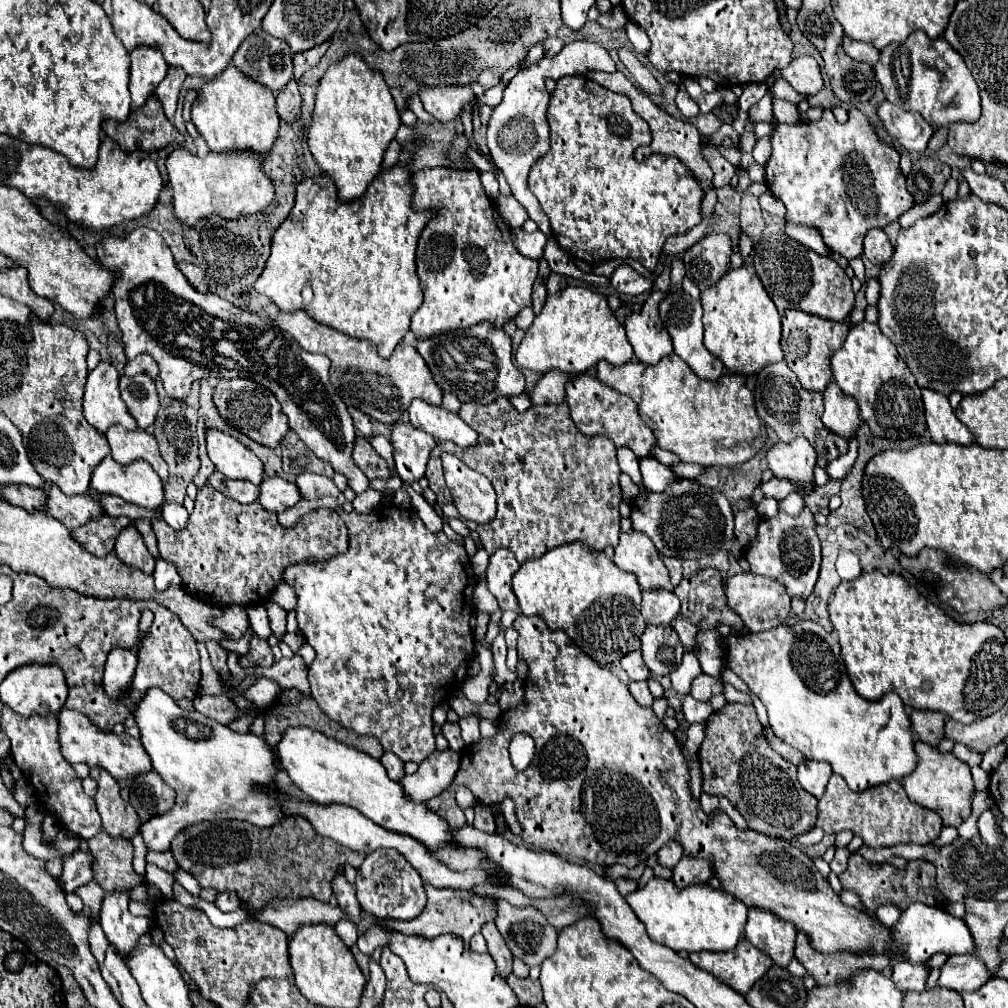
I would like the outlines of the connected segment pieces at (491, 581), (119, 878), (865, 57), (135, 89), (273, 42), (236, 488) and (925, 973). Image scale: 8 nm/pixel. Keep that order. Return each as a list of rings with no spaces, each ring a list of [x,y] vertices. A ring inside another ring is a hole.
[[[502,548],[502,550],[496,550],[494,554],[490,554],[486,582],[488,582],[488,590],[496,596],[501,611],[518,612],[518,602],[512,592],[512,576],[518,568],[520,568],[520,564],[512,552]]]
[[[104,830],[88,840],[94,854],[94,880],[106,890],[132,890],[136,884],[144,884],[144,876],[132,870],[134,848],[130,840],[108,836]]]
[[[844,36],[844,50],[846,50],[846,54],[850,54],[854,60],[860,60],[860,62],[868,62],[870,66],[874,66],[876,64],[876,60],[878,60],[878,50],[876,50],[876,46],[872,46],[872,44],[866,44],[866,42],[860,42],[860,40],[852,40],[852,38],[848,38],[848,36]]]
[[[140,46],[130,52],[130,94],[132,108],[140,108],[166,76],[168,64],[158,48]]]
[[[264,30],[252,32],[252,36],[240,44],[240,52],[236,52],[232,64],[272,92],[280,92],[294,76],[288,44],[268,36]]]
[[[214,472],[208,480],[208,486],[216,488],[228,498],[234,498],[240,504],[256,502],[260,492],[260,484],[252,484],[248,480],[232,480],[232,478],[226,478],[222,472]]]
[[[894,962],[894,974],[892,982],[898,986],[898,990],[916,990],[924,992],[926,990],[926,980],[930,976],[930,968],[926,964],[910,964],[910,962]]]

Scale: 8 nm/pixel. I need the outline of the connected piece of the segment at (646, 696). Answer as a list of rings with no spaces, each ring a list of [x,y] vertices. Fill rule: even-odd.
[[[642,680],[642,682],[630,682],[628,688],[630,688],[630,692],[632,692],[632,696],[636,698],[638,704],[642,704],[642,706],[652,706],[654,698],[652,698],[652,694],[650,694],[650,690],[648,690],[648,682],[646,682],[646,680]]]

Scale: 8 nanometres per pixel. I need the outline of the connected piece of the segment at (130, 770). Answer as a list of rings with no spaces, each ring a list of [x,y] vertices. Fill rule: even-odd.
[[[62,708],[58,712],[58,724],[60,724],[60,752],[64,752],[64,758],[70,764],[84,762],[90,767],[99,765],[117,780],[138,776],[142,772],[152,770],[150,756],[142,748],[142,742],[132,738],[130,734],[104,732],[96,728],[96,724],[88,720],[88,716],[84,716],[82,712],[72,712],[70,708]]]

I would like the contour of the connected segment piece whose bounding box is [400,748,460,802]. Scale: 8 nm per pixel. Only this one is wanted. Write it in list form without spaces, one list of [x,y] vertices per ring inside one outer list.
[[[450,748],[432,752],[432,756],[428,756],[428,760],[424,760],[414,774],[404,776],[400,784],[414,802],[426,802],[452,784],[458,764],[460,754]]]

